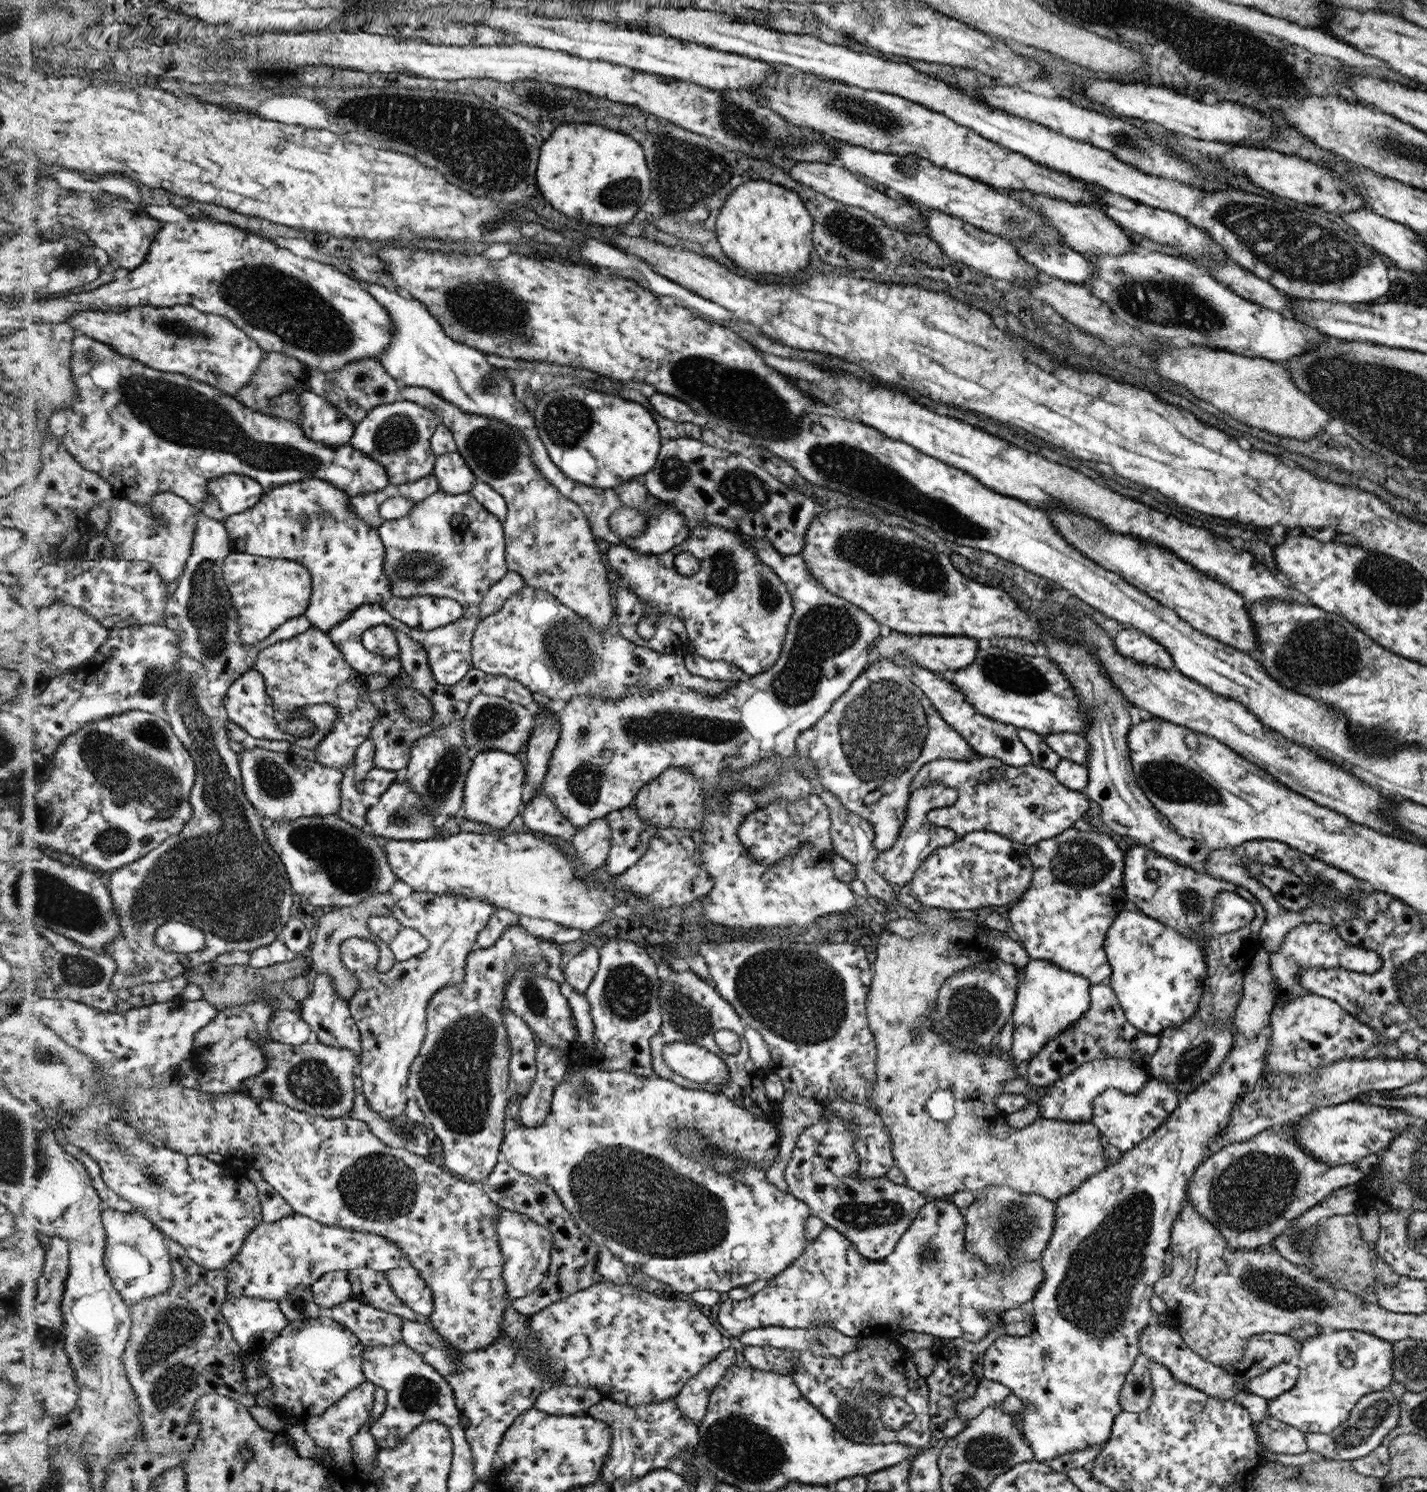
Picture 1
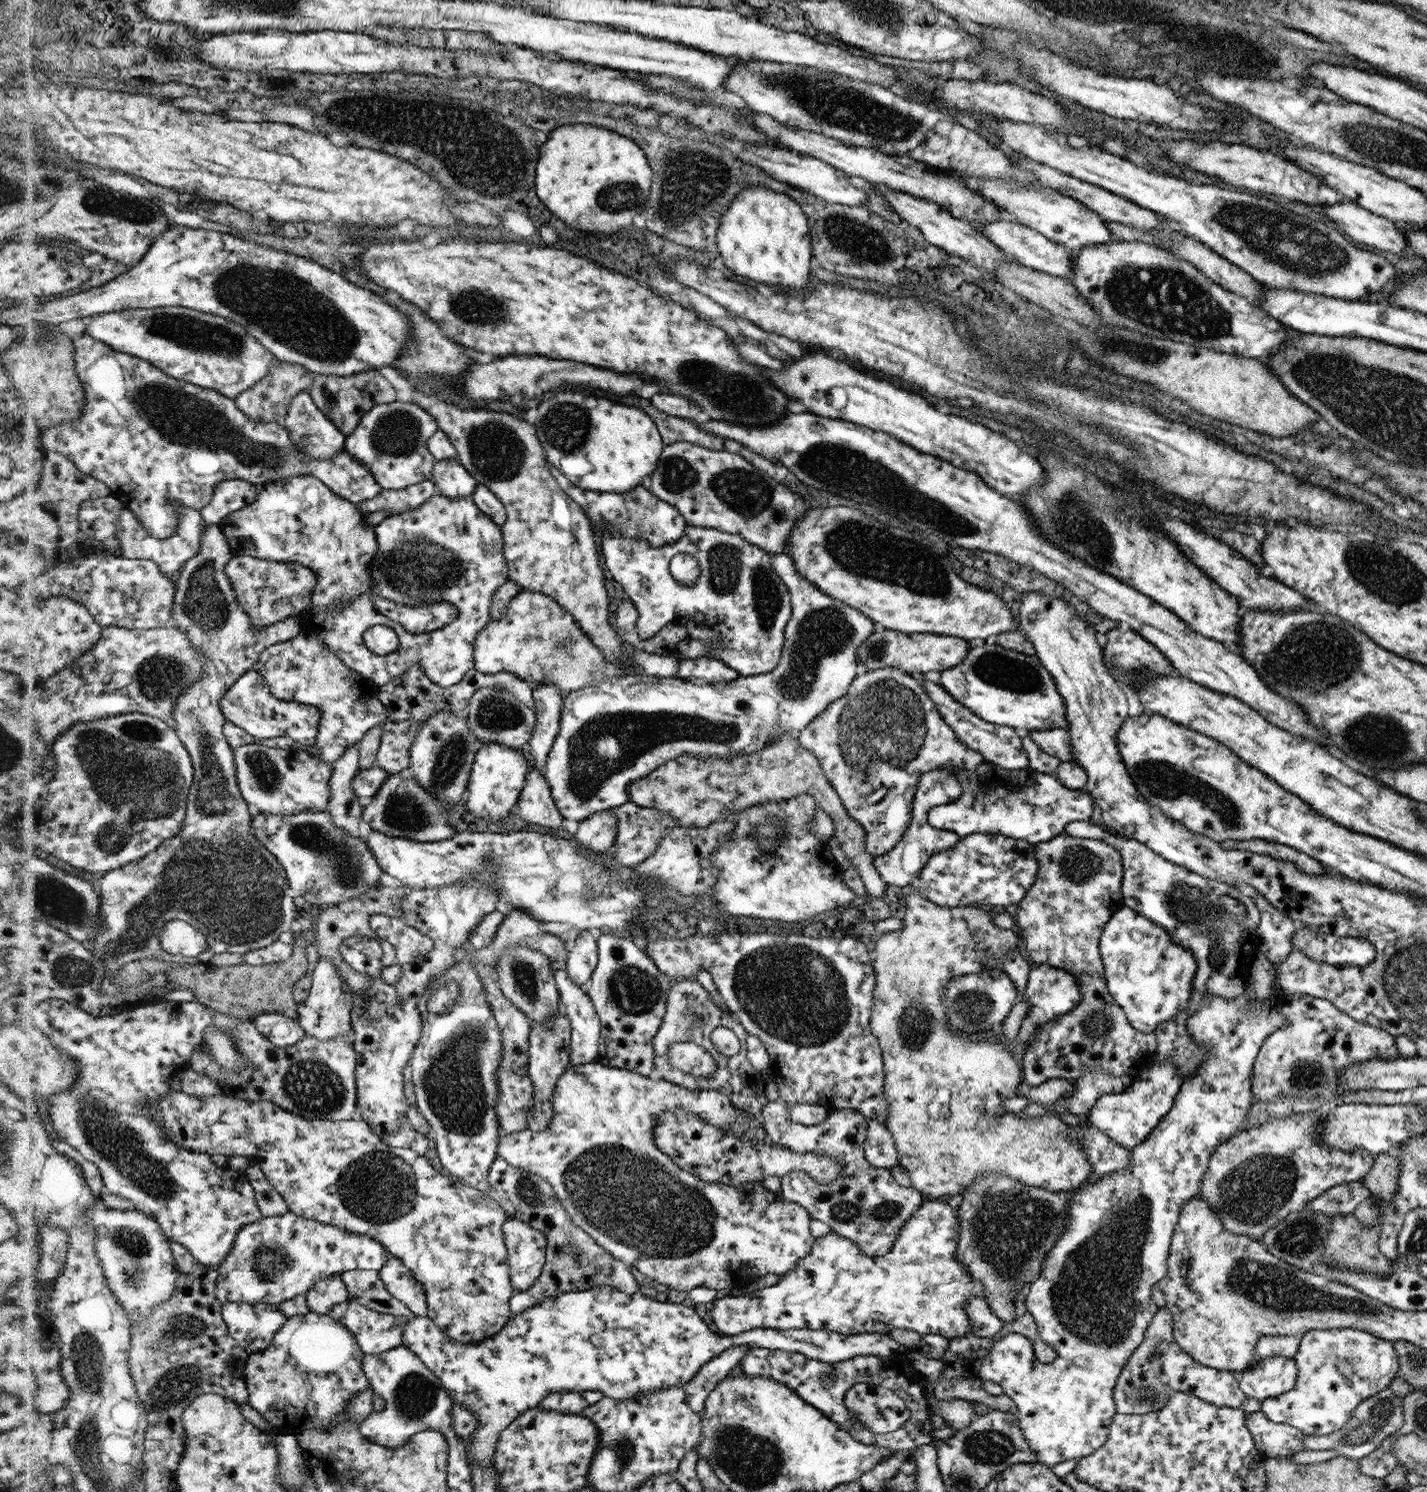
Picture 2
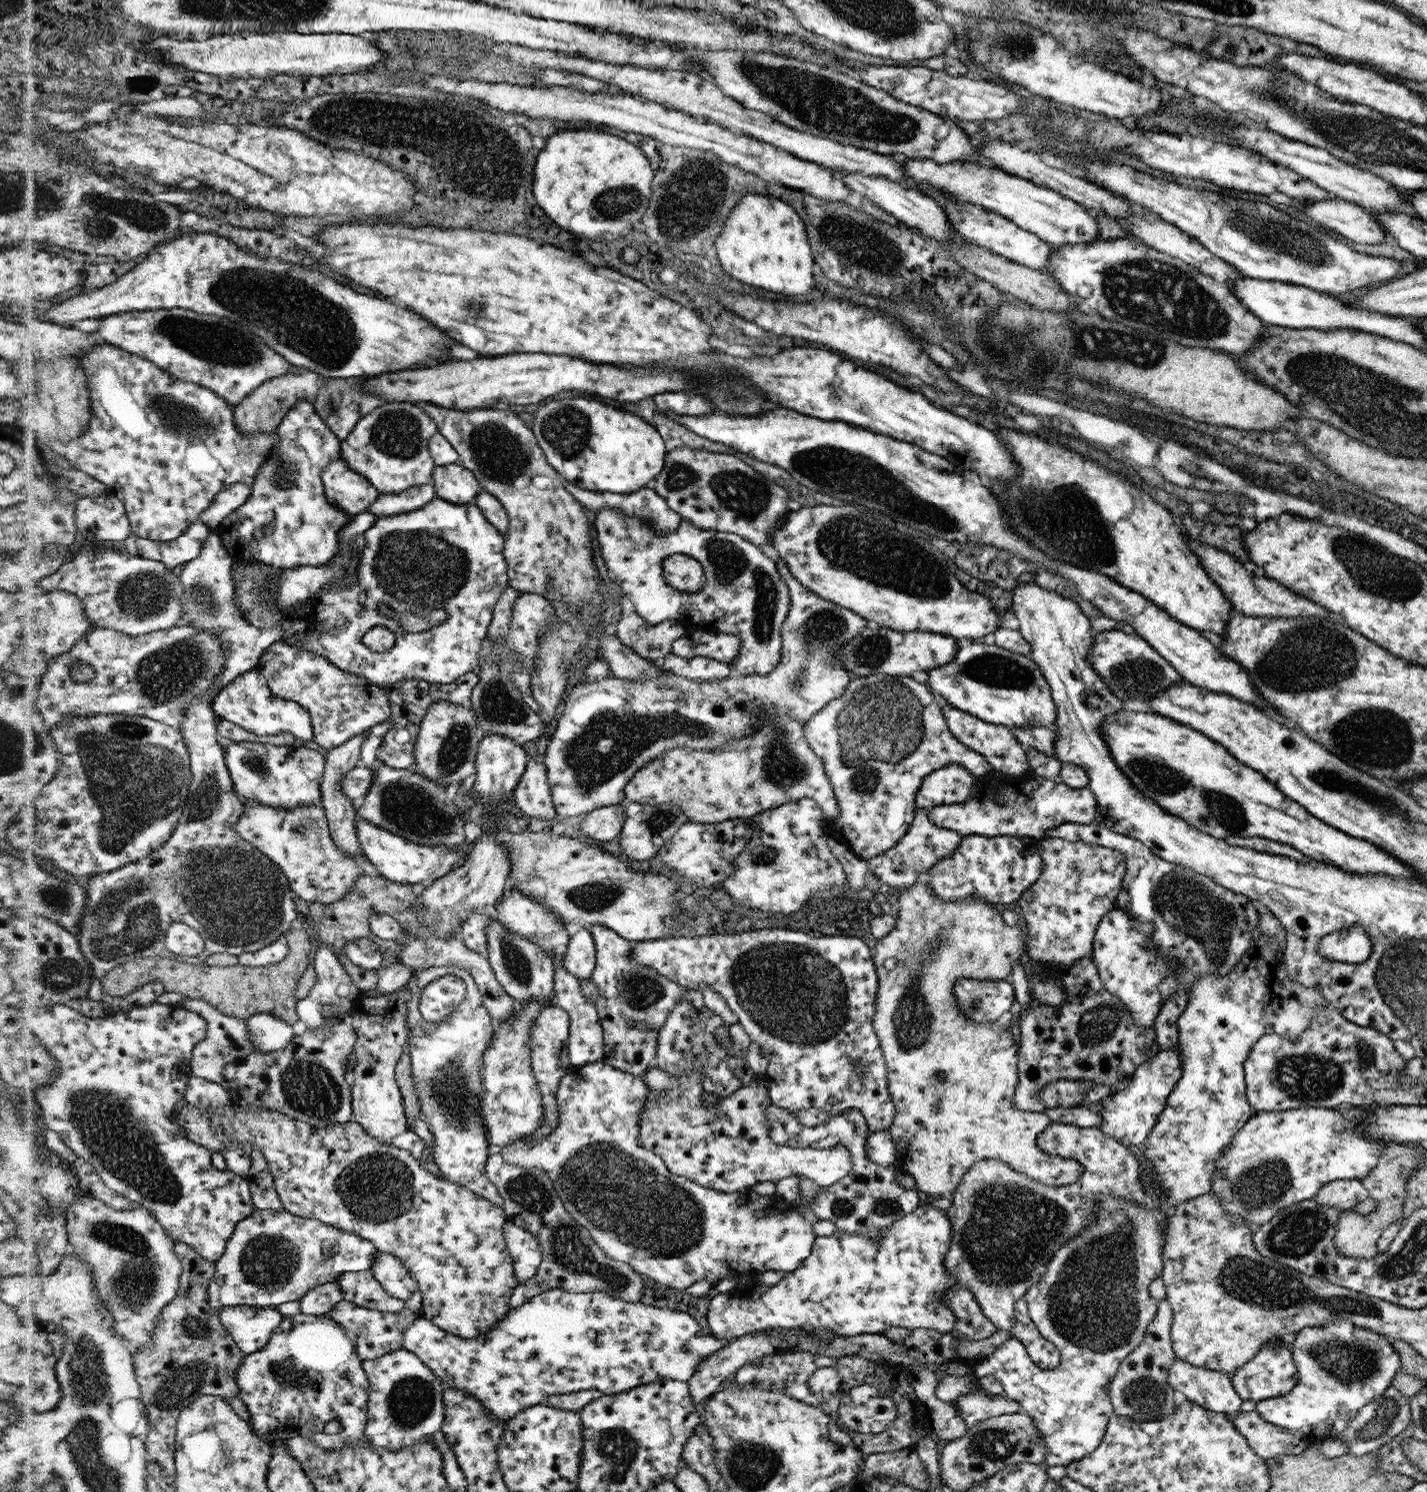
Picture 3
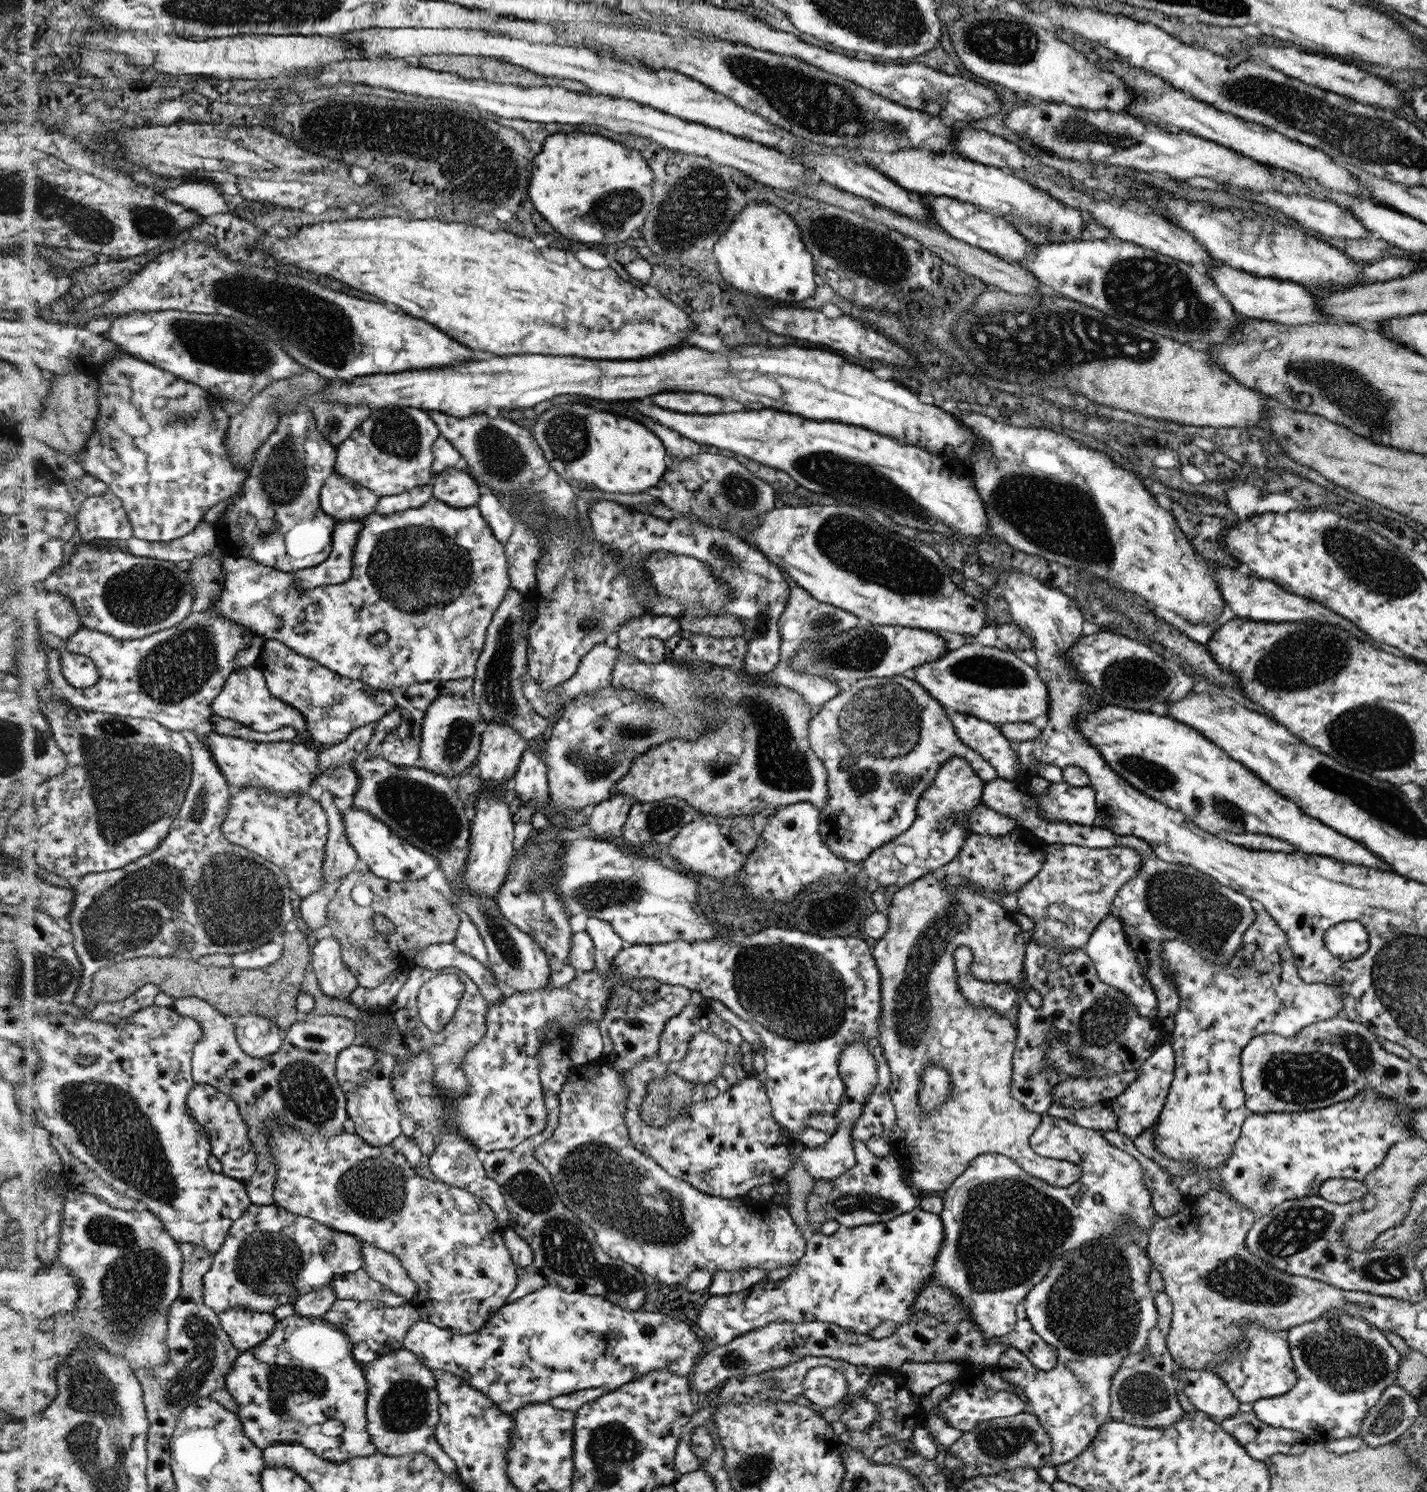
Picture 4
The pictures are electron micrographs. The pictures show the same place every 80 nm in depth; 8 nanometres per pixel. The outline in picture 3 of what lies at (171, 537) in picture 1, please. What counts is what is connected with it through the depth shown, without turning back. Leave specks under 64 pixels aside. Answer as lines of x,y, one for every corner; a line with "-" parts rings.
201,519
194,522
178,539
167,542
149,540
132,532
124,540
126,552
134,557
163,561
171,568
195,560
202,554
213,528

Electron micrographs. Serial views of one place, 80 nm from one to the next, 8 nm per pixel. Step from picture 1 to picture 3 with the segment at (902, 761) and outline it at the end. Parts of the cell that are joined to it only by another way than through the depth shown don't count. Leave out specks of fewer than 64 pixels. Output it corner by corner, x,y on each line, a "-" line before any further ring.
875,674
853,677
843,694
830,700
821,711
814,712
803,728
803,738
825,765
838,804
838,815
834,819
836,824
831,822
831,833
835,834
837,842
845,844
849,852
862,860
893,847
907,832
913,820
913,798
924,777
931,772
949,763
957,763
976,777
993,773
992,766
982,753
966,748
954,737
929,690
908,676

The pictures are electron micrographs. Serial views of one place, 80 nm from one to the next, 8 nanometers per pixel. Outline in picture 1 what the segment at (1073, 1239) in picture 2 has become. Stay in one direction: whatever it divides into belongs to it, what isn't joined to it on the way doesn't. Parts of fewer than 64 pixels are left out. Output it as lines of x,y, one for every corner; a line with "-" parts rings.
1234,1018
1228,1024
1228,1032
1232,1034
1232,1047
1224,1056
1223,1062
1219,1064
1219,1068
1215,1070
1215,1076
1211,1076
1207,1082
1195,1086
1195,1090
1189,1092
1181,1102
1178,1102
1175,1110
1165,1117
1155,1132
1142,1143
1137,1144
1131,1150
1123,1153
1122,1158
1110,1167
1105,1167
1097,1174
1090,1176
1084,1180
1081,1186
1077,1187
1071,1194
1067,1194
1058,1198
1055,1202
1055,1223
1054,1230
1046,1250
1042,1252
1038,1263
1041,1264
1043,1280
1038,1284
1036,1293
1033,1299
1027,1304
1032,1310
1034,1316
1034,1330
1025,1334
1025,1336
1003,1335
998,1334
998,1337
990,1344
982,1356
982,1375
985,1379
989,1379
1005,1386
1010,1390
1015,1398
1021,1401
1022,1419
1021,1430
1028,1447
1034,1455
1033,1460
1048,1464
1052,1458
1056,1458
1060,1454
1068,1454
1076,1450
1086,1450
1088,1446
1094,1444
1104,1444
1110,1436
1111,1427
1113,1426
1114,1418
1122,1411
1119,1408
1118,1392
1122,1388
1122,1384
1126,1380
1126,1374
1129,1372
1138,1352
1138,1343
1142,1330
1147,1326
1149,1316
1153,1316
1153,1310
1149,1308
1147,1300
1151,1298
1151,1290
1154,1290
1151,1284
1155,1284
1164,1275
1164,1261
1169,1257
1169,1246
1171,1234
1173,1231
1173,1222
1177,1218
1179,1212
1186,1204
1187,1186
1191,1183
1192,1175
1196,1168
1203,1163
1205,1152
1209,1145
1213,1145
1213,1141
1217,1141
1222,1136
1223,1128
1229,1122
1231,1111
1238,1105
1239,1099
1243,1099
1247,1092
1253,1089
1255,1081
1262,1074
1264,1066
1264,1053
1268,1046
1268,1039
1271,1034
1270,1023
1261,1027
1257,1035
1252,1039
1248,1039
1234,1023

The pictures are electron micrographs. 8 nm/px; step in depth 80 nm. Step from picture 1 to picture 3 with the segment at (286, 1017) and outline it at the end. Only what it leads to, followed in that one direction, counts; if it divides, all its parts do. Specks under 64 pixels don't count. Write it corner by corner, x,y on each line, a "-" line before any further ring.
257,1013
246,1021
250,1040
261,1052
281,1050
294,1035
291,1026
269,1013

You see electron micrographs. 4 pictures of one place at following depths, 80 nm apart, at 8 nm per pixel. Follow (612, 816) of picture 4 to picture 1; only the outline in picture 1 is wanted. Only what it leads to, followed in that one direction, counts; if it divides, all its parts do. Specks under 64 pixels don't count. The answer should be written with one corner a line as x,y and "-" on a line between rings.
605,818
590,820
585,827
579,827
571,837
571,846
577,852
579,875
591,878
591,872
605,863
610,849
612,832

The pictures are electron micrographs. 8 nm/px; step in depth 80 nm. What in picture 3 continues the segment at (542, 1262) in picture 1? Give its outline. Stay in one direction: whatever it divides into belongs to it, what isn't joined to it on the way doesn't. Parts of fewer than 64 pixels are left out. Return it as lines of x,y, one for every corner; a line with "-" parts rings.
506,1221
505,1226
502,1227
502,1233
510,1253
517,1283
525,1282
535,1274
542,1259
538,1240
526,1228
509,1221

